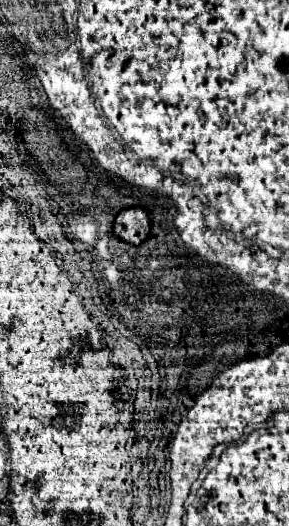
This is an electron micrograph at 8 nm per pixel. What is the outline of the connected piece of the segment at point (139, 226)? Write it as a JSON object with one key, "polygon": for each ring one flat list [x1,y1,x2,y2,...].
{"polygon":[[142,207,122,209,114,221,114,235,126,243,140,245,150,235,150,213]]}

